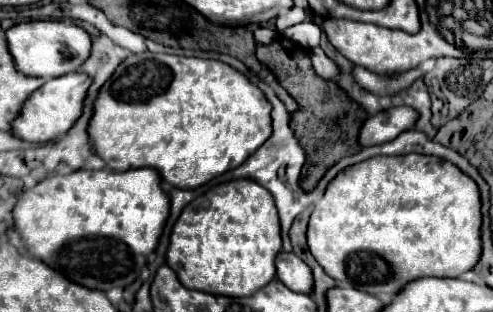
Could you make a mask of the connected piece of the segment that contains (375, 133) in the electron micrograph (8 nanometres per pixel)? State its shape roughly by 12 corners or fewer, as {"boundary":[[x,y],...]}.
{"boundary":[[393,106],[369,116],[359,144],[377,146],[415,126],[419,114]]}

